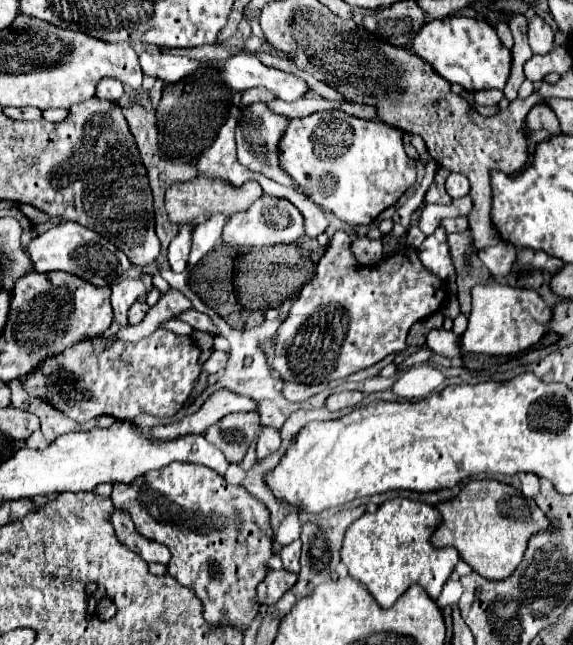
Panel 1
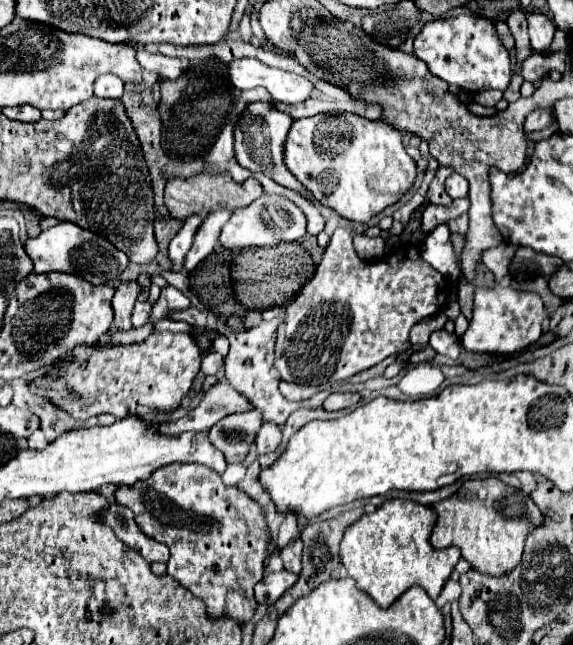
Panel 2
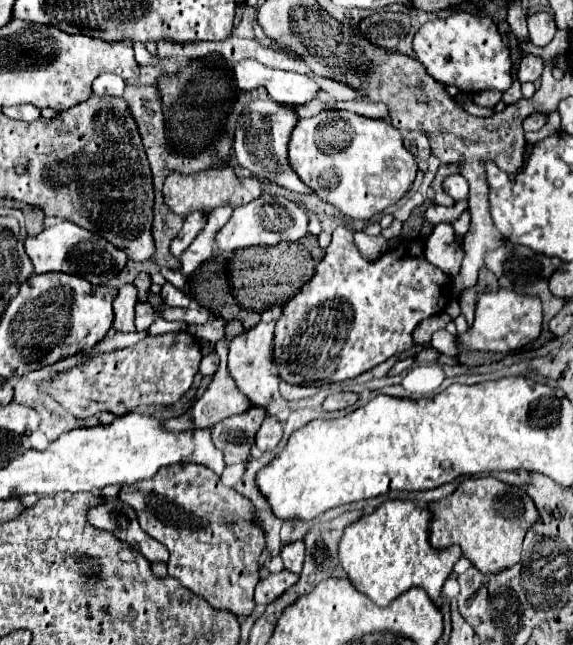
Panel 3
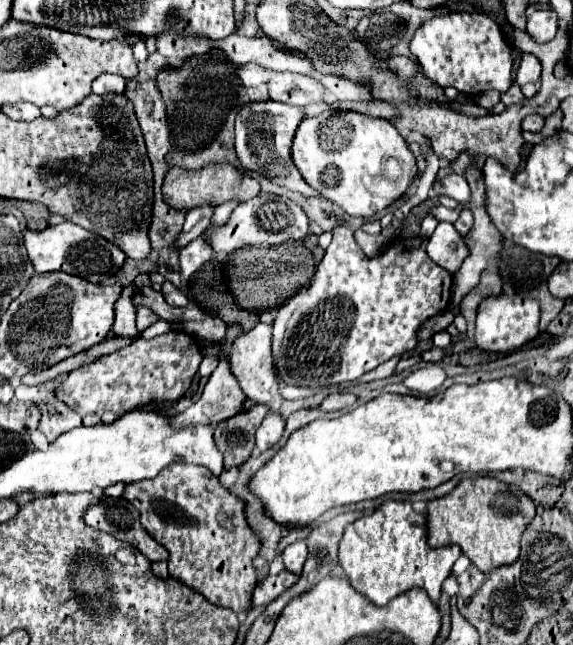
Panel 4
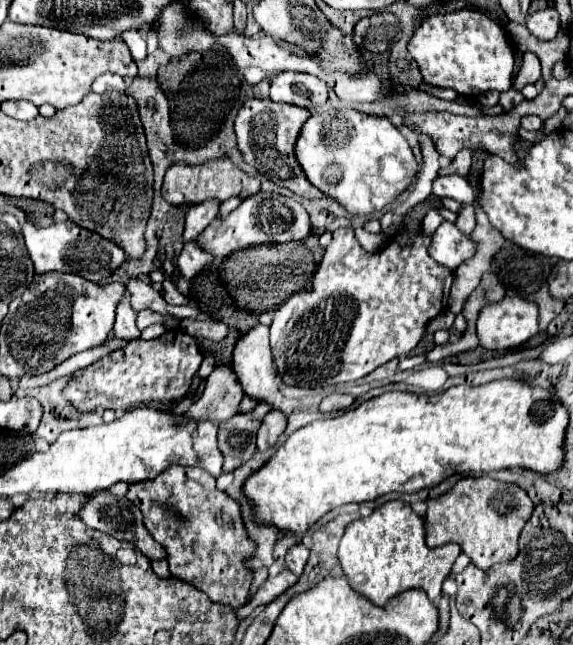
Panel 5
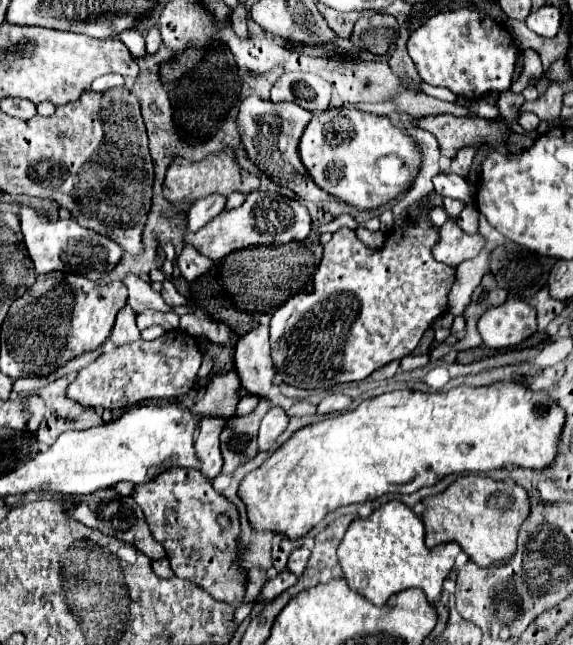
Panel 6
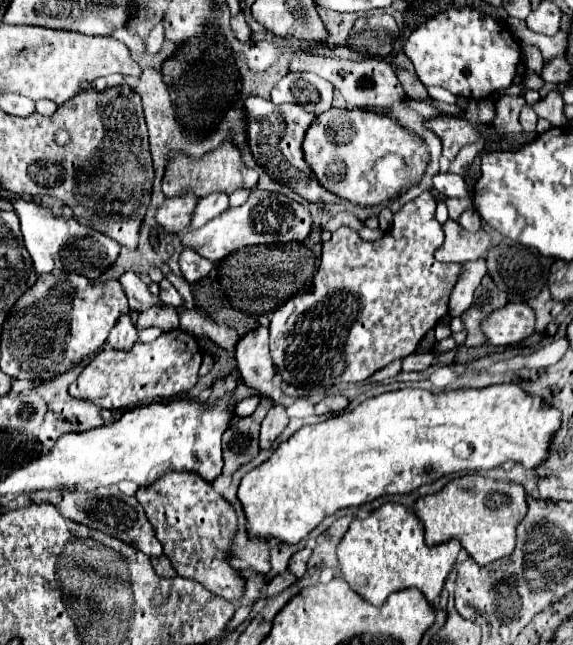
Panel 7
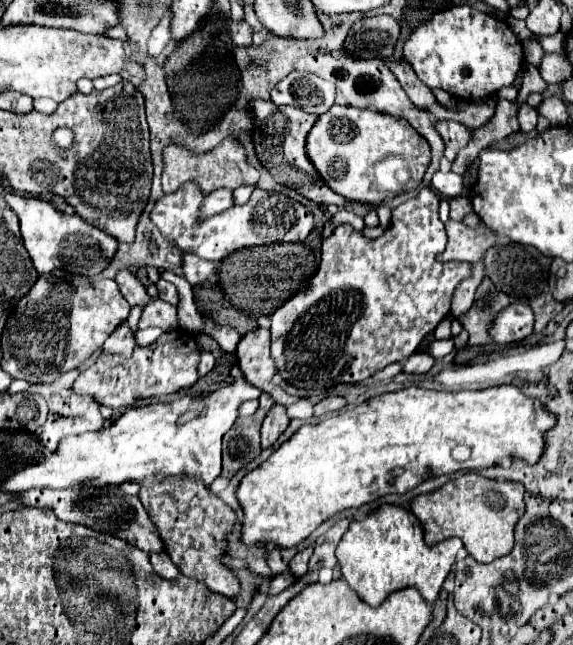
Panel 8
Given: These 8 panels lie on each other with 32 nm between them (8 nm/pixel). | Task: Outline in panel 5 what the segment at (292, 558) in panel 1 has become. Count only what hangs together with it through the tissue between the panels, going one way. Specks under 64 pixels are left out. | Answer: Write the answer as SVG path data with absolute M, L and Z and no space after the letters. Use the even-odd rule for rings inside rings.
M302 542L294 544L292 548L288 548L288 552L286 552L286 568L290 572L294 572L296 576L302 574L306 560L308 560L308 548Z

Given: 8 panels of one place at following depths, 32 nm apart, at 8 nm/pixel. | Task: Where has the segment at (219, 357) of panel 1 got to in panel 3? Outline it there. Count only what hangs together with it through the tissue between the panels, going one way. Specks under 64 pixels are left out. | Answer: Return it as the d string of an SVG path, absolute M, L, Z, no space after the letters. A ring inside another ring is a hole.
M212 352L212 354L206 354L206 356L202 358L200 372L202 372L204 376L212 376L212 374L218 370L218 364L220 364L220 358L218 358L218 354L216 354L216 352Z

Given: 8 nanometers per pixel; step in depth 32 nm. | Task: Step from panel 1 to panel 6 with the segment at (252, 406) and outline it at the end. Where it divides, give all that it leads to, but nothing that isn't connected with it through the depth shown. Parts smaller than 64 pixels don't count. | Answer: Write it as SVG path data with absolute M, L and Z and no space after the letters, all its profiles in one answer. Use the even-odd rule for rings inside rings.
M218 372L212 374L206 384L206 394L198 400L190 412L196 416L222 416L230 418L236 414L240 402L240 384L236 372Z

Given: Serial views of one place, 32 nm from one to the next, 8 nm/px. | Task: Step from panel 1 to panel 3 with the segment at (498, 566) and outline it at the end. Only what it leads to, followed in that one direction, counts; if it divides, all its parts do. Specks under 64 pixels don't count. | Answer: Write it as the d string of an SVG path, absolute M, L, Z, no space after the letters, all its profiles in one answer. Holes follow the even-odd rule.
M490 476L488 478L466 478L454 494L428 504L428 508L434 514L432 528L430 528L430 544L434 548L446 548L452 544L460 546L464 558L468 558L472 562L472 566L476 566L484 574L498 574L498 572L518 564L524 534L538 520L538 510L526 492L522 494L520 488L514 488L514 494L512 494L512 486L508 486L496 478L490 478Z

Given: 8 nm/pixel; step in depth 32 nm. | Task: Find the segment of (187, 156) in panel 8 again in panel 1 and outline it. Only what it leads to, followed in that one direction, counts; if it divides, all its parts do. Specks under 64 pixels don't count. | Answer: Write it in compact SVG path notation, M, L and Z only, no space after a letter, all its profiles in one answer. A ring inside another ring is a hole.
M196 176L194 180L190 180L186 184L168 188L168 192L166 192L166 214L168 214L170 224L176 224L176 226L202 224L214 214L232 216L232 214L244 212L260 196L262 196L262 188L256 182L246 182L242 188L234 188L234 186L230 186L226 182L220 182L220 180L208 180L204 176Z

